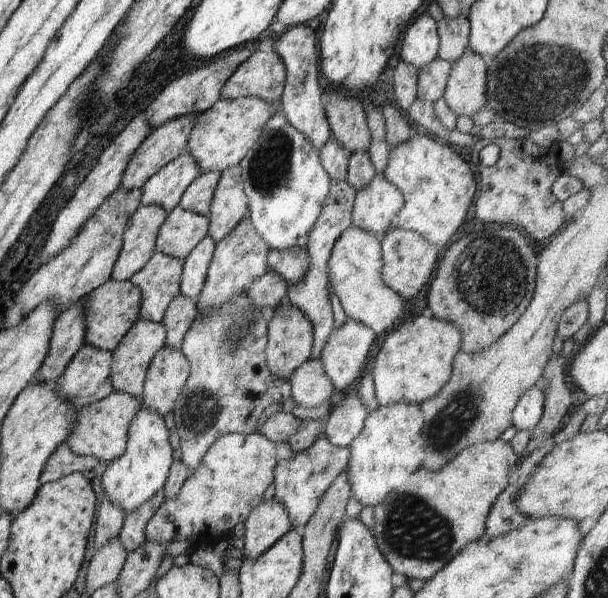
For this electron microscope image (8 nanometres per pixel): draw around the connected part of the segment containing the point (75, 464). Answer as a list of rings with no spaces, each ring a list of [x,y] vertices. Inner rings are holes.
[[[60,444],[42,470],[40,485],[58,481],[74,473],[88,474],[100,460],[92,456],[74,454],[68,444]]]

